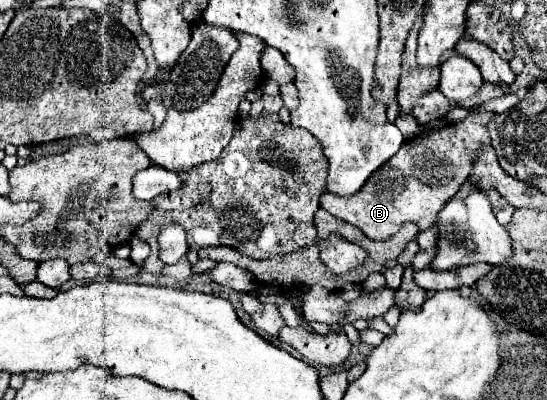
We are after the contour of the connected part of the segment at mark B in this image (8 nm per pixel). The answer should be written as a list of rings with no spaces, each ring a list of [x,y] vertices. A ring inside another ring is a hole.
[[[476,111],[458,123],[446,125],[438,133],[418,135],[404,141],[398,153],[376,169],[376,173],[372,173],[360,193],[352,197],[324,193],[320,197],[320,207],[324,207],[330,215],[358,227],[364,235],[376,241],[390,239],[406,221],[416,223],[420,231],[428,231],[436,223],[440,209],[468,179],[478,153],[490,147],[488,123],[492,117],[494,113]]]

